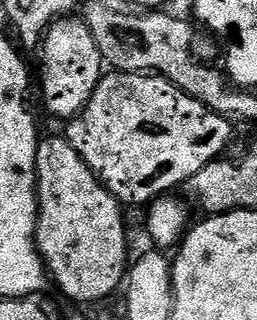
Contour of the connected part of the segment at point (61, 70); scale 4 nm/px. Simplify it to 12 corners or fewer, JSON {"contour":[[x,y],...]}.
{"contour":[[78,17],[41,40],[42,99],[61,121],[88,105],[104,74]]}

